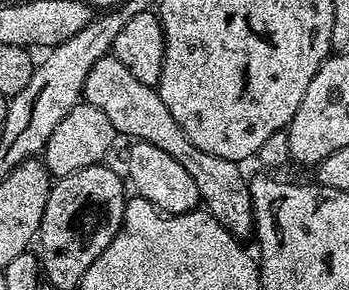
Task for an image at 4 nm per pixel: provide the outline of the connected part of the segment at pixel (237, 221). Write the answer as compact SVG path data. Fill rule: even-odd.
M114 54L104 56L96 65L92 65L92 73L88 73L88 81L84 81L82 97L85 102L96 105L108 121L112 121L115 132L119 136L127 135L127 140L156 145L156 149L164 149L168 157L180 161L180 166L196 181L198 198L201 206L224 229L228 229L236 238L245 240L246 234L255 230L254 206L250 196L248 175L245 175L239 164L228 161L224 157L216 157L212 153L204 153L204 149L196 149L192 141L188 141L188 133L176 125L176 117L168 113L168 105L158 95L155 88L144 85L124 66Z

